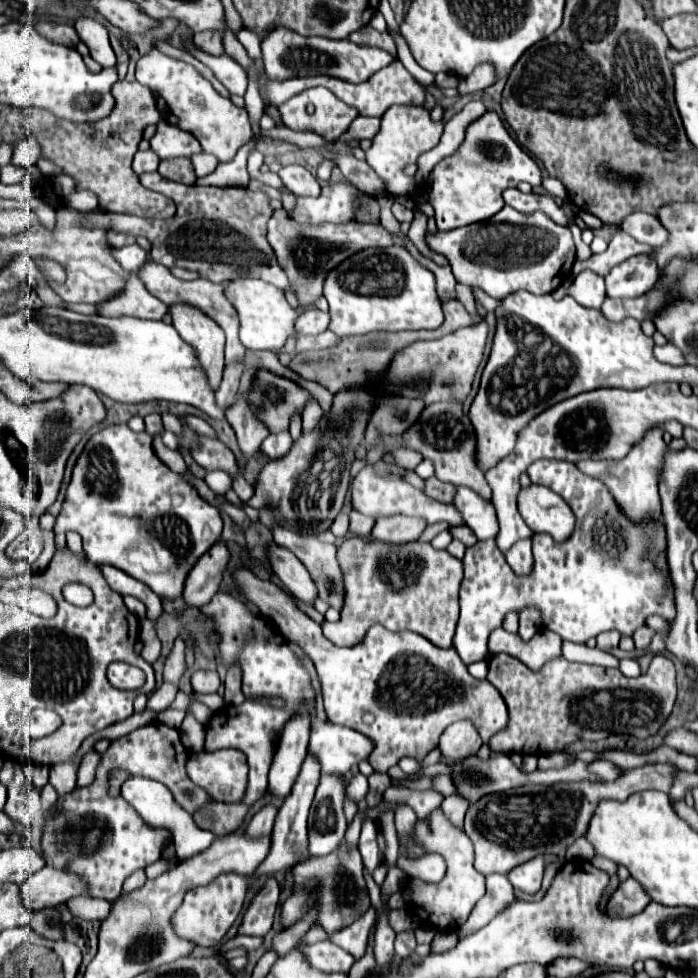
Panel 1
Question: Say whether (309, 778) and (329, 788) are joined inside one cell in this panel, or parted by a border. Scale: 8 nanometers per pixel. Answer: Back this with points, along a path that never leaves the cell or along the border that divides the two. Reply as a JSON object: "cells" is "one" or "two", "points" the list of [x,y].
{"cells":"two","points":[[311,856],[309,852],[308,819],[310,807],[312,806],[316,794],[316,789],[320,784],[321,775]]}

